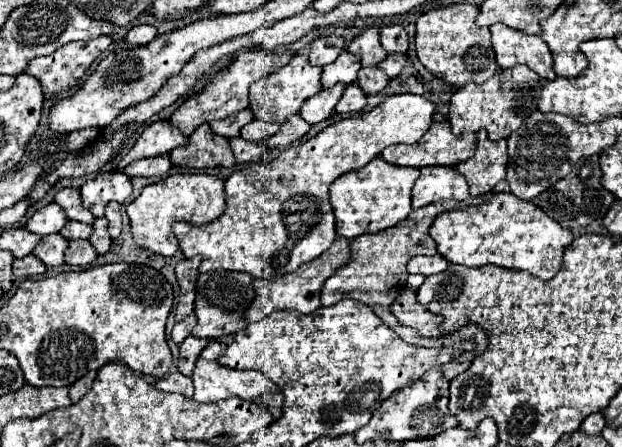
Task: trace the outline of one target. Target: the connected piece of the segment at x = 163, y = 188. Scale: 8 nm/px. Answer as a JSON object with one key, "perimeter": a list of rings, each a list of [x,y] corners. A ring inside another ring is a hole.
{"perimeter":[[[203,173],[169,175],[143,187],[141,195],[127,205],[127,217],[131,221],[131,233],[139,247],[153,253],[171,257],[177,251],[177,239],[173,237],[173,223],[187,221],[191,225],[207,225],[219,219],[225,211],[225,185],[223,179]]]}

